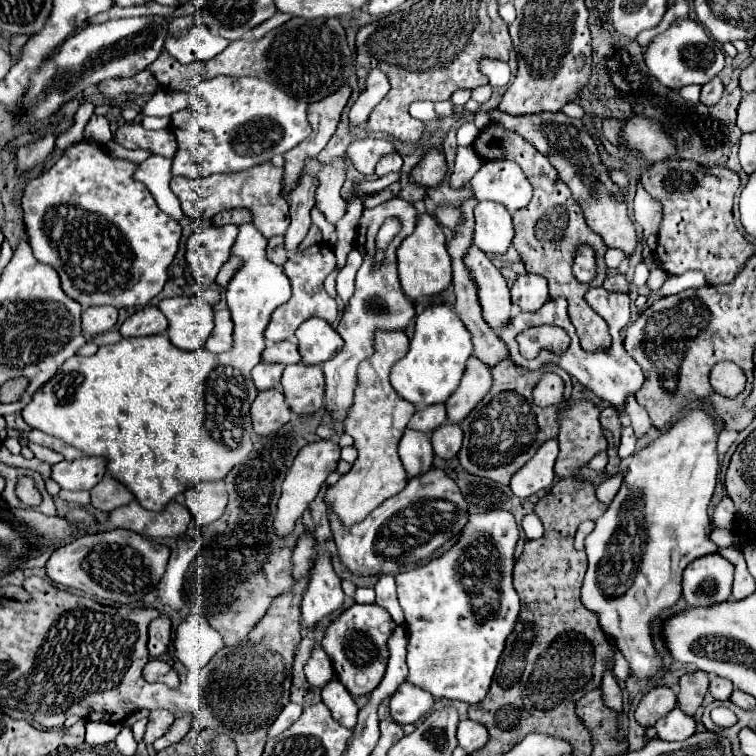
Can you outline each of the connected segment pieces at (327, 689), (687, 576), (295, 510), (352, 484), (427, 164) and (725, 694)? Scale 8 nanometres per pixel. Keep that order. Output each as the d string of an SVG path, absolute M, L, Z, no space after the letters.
M333 678L331 682L327 682L323 686L323 702L325 706L333 712L333 718L345 726L345 728L355 728L357 724L357 712L359 712L359 706L355 704L353 696L349 696L347 688L337 680Z
M719 554L693 560L683 572L683 598L689 606L713 606L731 598L733 564Z
M317 440L299 450L299 454L293 460L293 466L289 468L289 472L281 484L281 498L277 502L277 512L275 512L275 520L273 520L273 528L279 538L293 534L295 522L307 510L311 500L317 496L317 492L319 492L321 484L327 480L327 476L337 468L339 452L341 452L341 446L331 440Z
M377 332L375 336L375 354L359 364L359 386L355 390L355 402L345 420L345 432L353 436L355 448L359 450L359 458L353 468L341 476L341 480L327 488L325 506L345 524L353 526L361 522L371 510L383 504L387 498L399 494L407 484L405 468L399 460L397 446L403 436L407 422L411 420L415 408L407 404L393 392L389 382L391 366L405 356L409 350L409 340L405 332Z
M433 150L433 152L427 152L425 160L413 168L411 178L425 186L437 186L443 180L445 172L447 172L447 166L445 166L443 154Z
M713 678L709 684L709 692L715 700L729 700L731 692L733 692L733 682L727 678Z

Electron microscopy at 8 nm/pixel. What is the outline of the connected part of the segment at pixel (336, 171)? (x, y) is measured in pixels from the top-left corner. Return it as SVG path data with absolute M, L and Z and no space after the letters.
M333 158L331 164L323 164L317 172L315 188L315 208L319 208L329 224L337 224L345 214L345 200L341 198L341 186L347 176L347 160Z

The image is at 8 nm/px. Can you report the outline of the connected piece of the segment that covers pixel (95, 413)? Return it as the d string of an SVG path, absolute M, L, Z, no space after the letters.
M243 224L239 226L239 236L233 244L233 256L241 258L241 266L237 268L237 272L233 274L233 278L229 280L227 284L227 304L229 304L229 312L231 312L231 318L235 322L235 344L229 352L223 352L223 354L213 354L209 352L207 348L199 348L199 350L193 350L193 352L187 352L187 350L179 350L175 348L167 336L163 334L155 334L155 336L145 336L145 338L123 338L119 344L111 344L111 346L101 346L97 354L85 358L85 356L73 356L69 358L61 368L59 372L47 382L43 384L33 400L23 408L23 418L25 422L31 426L31 428L37 428L45 434L51 434L67 444L71 444L73 448L81 450L85 456L103 456L107 458L107 470L109 474L119 480L123 486L127 486L135 500L145 508L145 510L151 510L151 512L161 512L165 510L165 506L169 502L173 502L179 494L183 494L185 490L197 486L197 484L203 484L203 482L209 482L209 480L223 480L239 462L243 462L249 452L253 450L253 442L251 442L251 434L253 434L253 428L251 428L251 418L249 418L249 408L251 408L251 402L255 400L257 396L257 388L251 380L251 368L257 366L261 362L261 352L265 350L265 338L263 338L263 332L265 332L265 326L269 324L269 316L271 312L289 300L291 296L291 284L289 284L289 278L285 276L283 268L273 264L269 258L267 258L267 238L251 224Z

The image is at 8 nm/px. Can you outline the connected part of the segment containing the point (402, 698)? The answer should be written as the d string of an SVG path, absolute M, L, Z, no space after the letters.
M403 682L393 694L391 694L391 716L401 726L415 724L419 718L423 718L427 712L431 712L435 704L435 698L431 692L425 692L423 688L417 688L409 682Z

